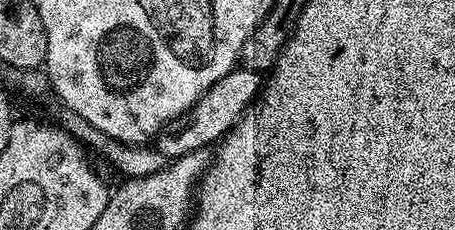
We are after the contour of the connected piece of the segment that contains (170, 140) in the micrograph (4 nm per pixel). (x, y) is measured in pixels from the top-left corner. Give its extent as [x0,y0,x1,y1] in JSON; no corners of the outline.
[156,68,263,159]

